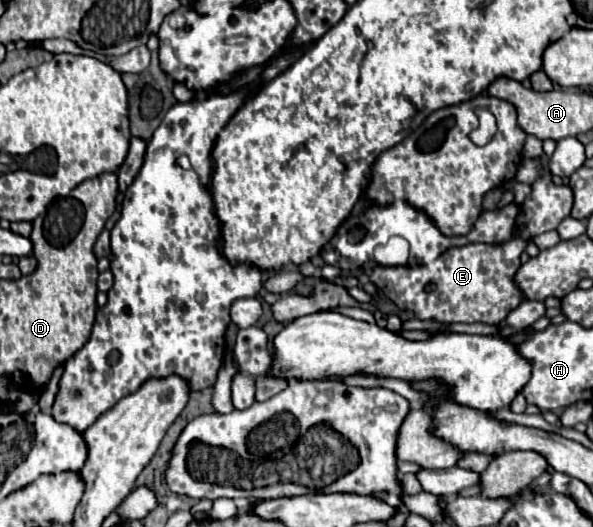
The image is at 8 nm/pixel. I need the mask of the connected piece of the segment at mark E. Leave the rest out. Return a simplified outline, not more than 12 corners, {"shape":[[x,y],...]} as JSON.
{"shape":[[527,241],[471,243],[371,283],[441,323],[499,325],[525,301]]}

